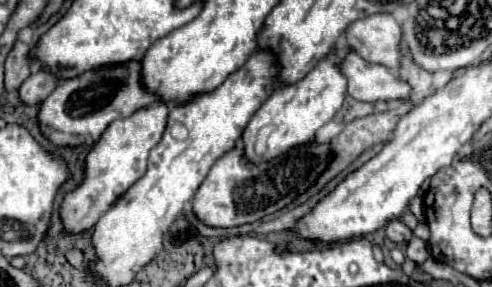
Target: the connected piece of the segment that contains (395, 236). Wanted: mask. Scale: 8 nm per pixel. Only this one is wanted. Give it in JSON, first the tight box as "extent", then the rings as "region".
{"extent":[385,220,413,244],"region":[[[391,220],[391,222],[387,224],[385,232],[387,232],[387,238],[389,238],[391,242],[395,242],[395,244],[407,244],[407,242],[413,238],[413,230],[407,228],[407,226],[405,226],[403,222],[399,222],[399,220]]]}

